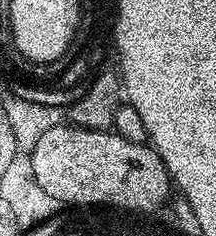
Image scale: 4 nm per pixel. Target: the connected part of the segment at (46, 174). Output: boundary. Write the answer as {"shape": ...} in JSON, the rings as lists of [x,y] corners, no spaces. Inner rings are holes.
{"shape":[[[46,126],[27,155],[35,181],[48,196],[57,198],[61,205],[120,202],[154,213],[160,212],[165,202],[170,202],[171,180],[159,153],[152,147],[127,141],[112,130],[92,131],[86,127],[64,126]]]}

